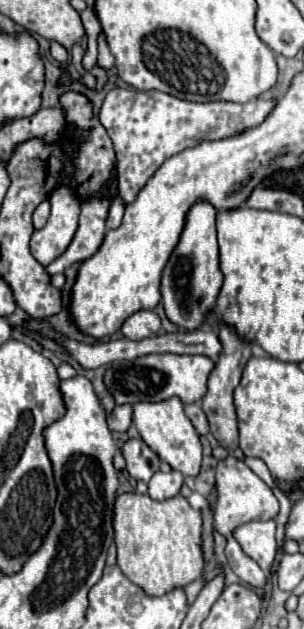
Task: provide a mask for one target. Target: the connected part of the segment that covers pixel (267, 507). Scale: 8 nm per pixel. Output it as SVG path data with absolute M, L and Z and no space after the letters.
M233 456L219 460L215 480L217 480L217 504L213 512L215 512L215 530L221 536L233 534L241 524L247 524L253 520L273 520L277 516L279 502L275 494L259 476L251 472L251 468L245 462Z

